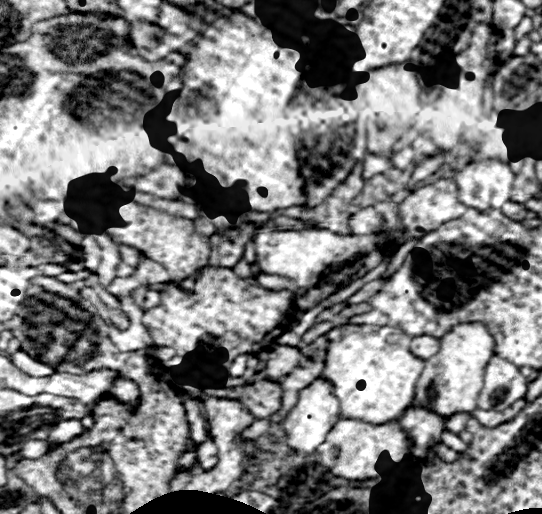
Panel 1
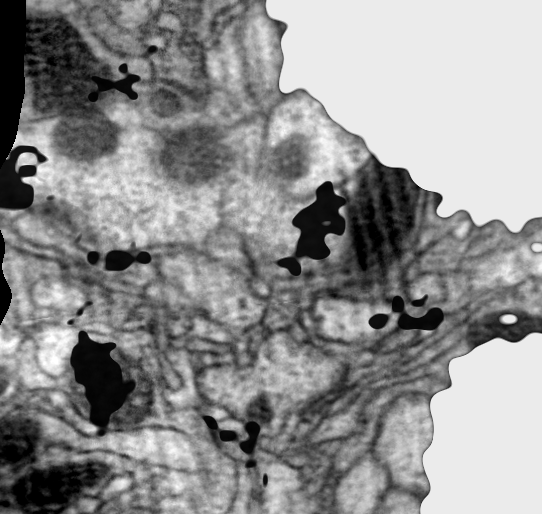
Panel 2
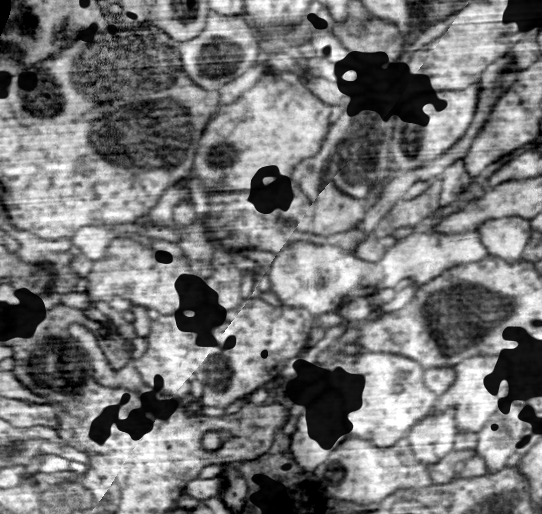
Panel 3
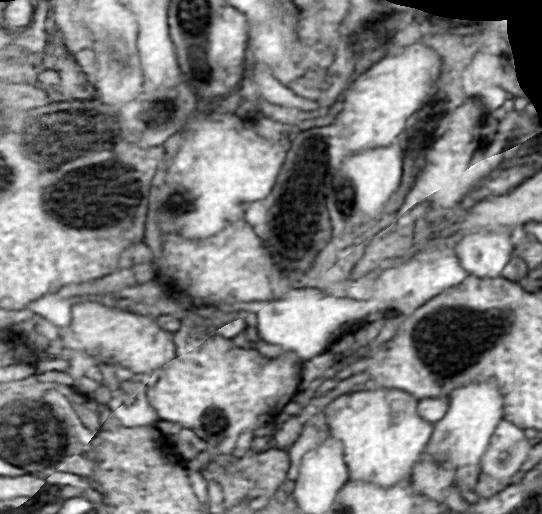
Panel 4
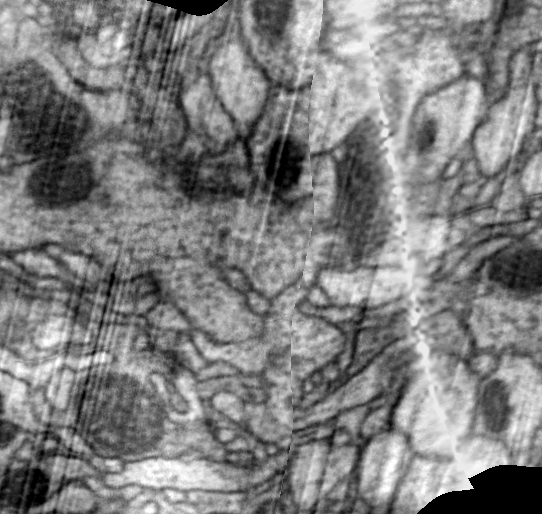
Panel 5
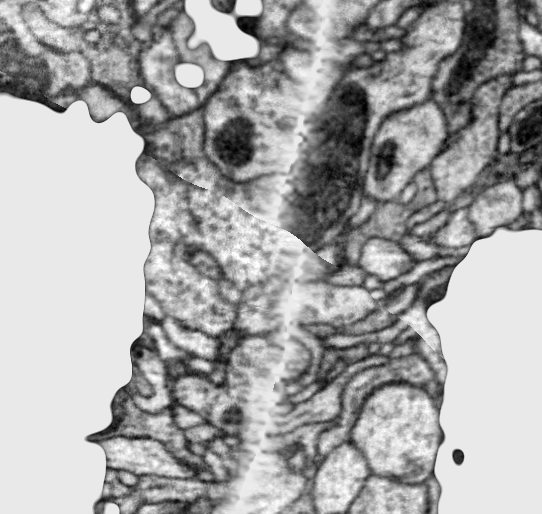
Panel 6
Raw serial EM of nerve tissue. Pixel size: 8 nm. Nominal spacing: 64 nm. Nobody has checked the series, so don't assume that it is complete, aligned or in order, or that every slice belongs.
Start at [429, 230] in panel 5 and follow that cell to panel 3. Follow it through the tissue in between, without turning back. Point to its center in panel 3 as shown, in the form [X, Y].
[371, 251]

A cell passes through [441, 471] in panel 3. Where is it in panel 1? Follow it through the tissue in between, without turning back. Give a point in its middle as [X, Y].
[450, 440]

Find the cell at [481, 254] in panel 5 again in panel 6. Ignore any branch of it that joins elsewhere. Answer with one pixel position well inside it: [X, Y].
[404, 301]

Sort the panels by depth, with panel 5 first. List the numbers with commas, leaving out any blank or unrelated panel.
5, 6, 2, 1, 4, 3

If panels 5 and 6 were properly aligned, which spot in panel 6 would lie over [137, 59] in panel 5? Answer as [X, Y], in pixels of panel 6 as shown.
[101, 24]

